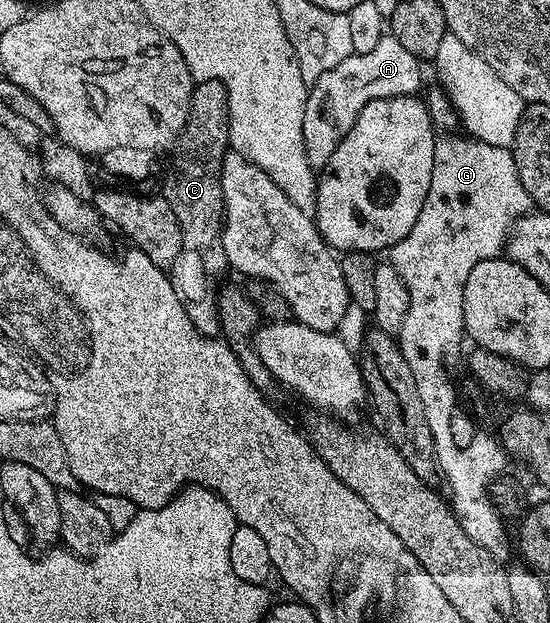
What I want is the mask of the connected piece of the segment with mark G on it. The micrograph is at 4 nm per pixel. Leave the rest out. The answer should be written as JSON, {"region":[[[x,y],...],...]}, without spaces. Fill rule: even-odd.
{"region":[[[442,134],[434,141],[434,165],[432,166],[432,186],[428,186],[428,198],[424,198],[424,210],[416,218],[416,223],[400,242],[389,249],[388,260],[396,266],[400,278],[404,278],[404,286],[408,286],[410,305],[408,314],[402,323],[402,329],[396,334],[400,350],[404,354],[404,362],[408,362],[412,370],[412,378],[416,378],[416,390],[420,390],[420,406],[424,406],[424,418],[428,422],[428,430],[432,432],[432,442],[436,446],[436,458],[441,479],[446,480],[445,491],[454,517],[464,526],[464,534],[492,554],[500,562],[506,562],[510,552],[512,556],[512,536],[506,533],[507,521],[492,506],[490,501],[490,484],[503,475],[501,447],[458,448],[452,442],[452,414],[456,411],[454,404],[454,384],[450,381],[450,363],[461,357],[462,340],[464,341],[464,282],[468,282],[468,274],[474,267],[485,260],[495,259],[505,249],[512,229],[523,216],[531,211],[530,195],[524,190],[524,182],[520,182],[520,174],[516,170],[514,154],[510,148],[488,146],[488,142],[475,140],[469,134]]]}

